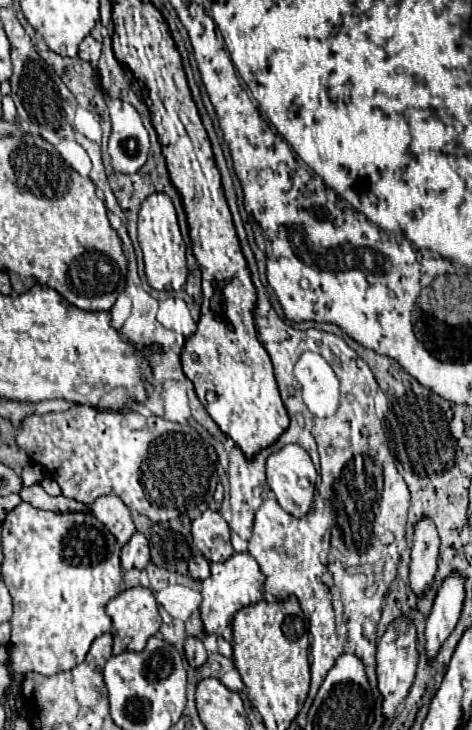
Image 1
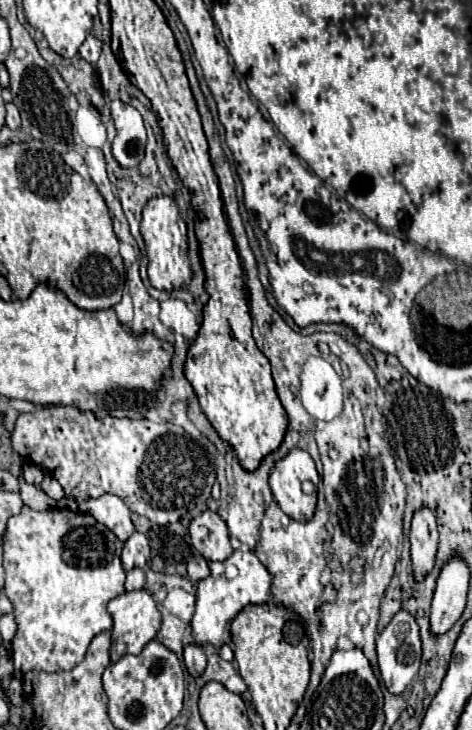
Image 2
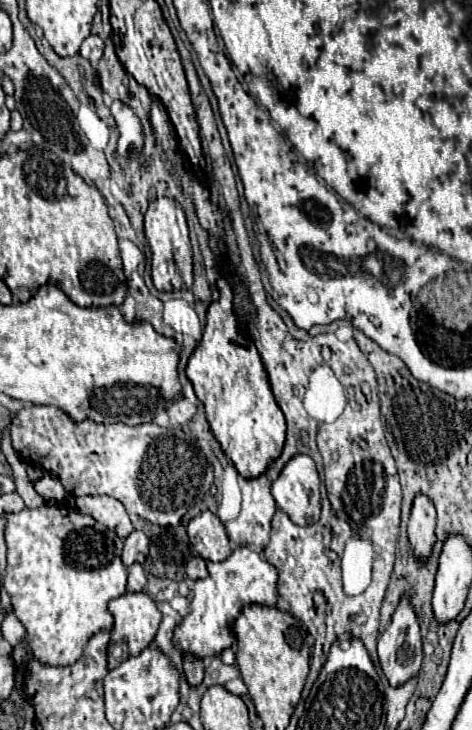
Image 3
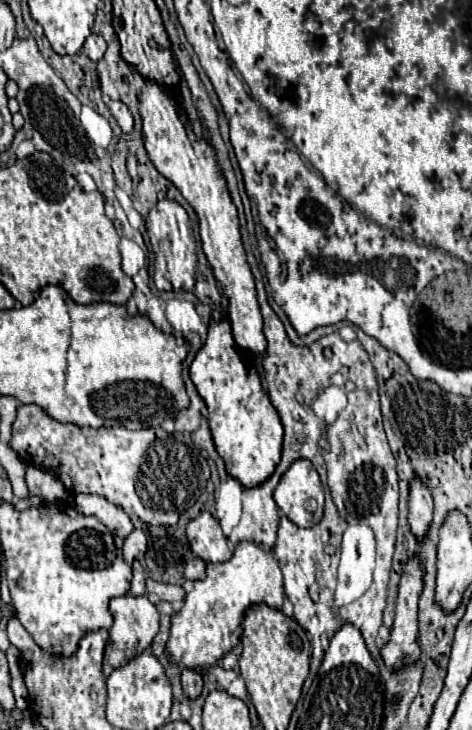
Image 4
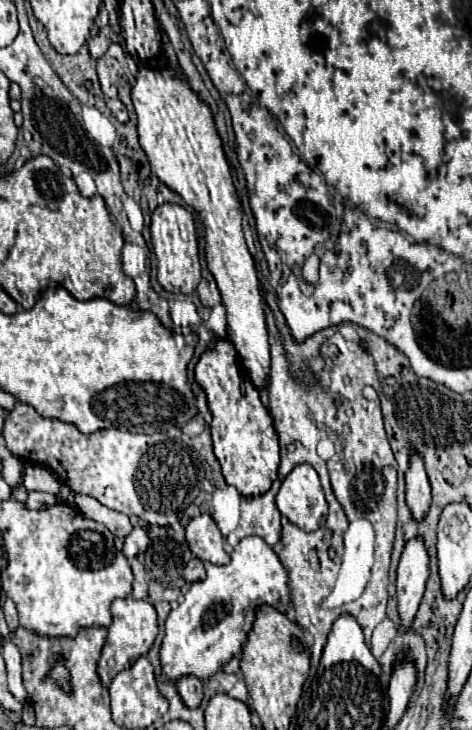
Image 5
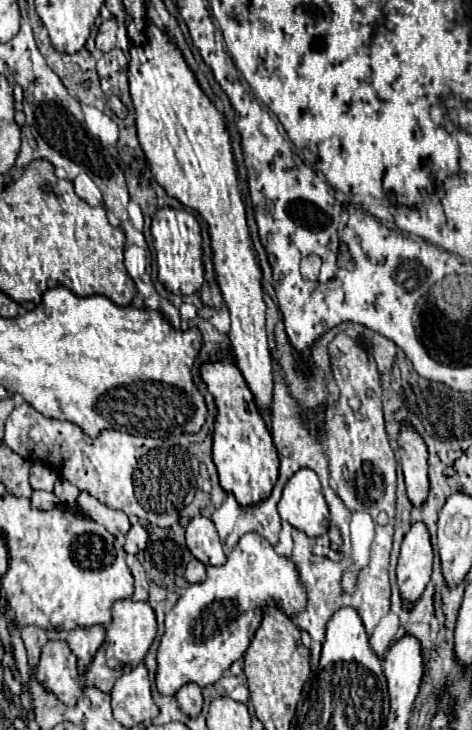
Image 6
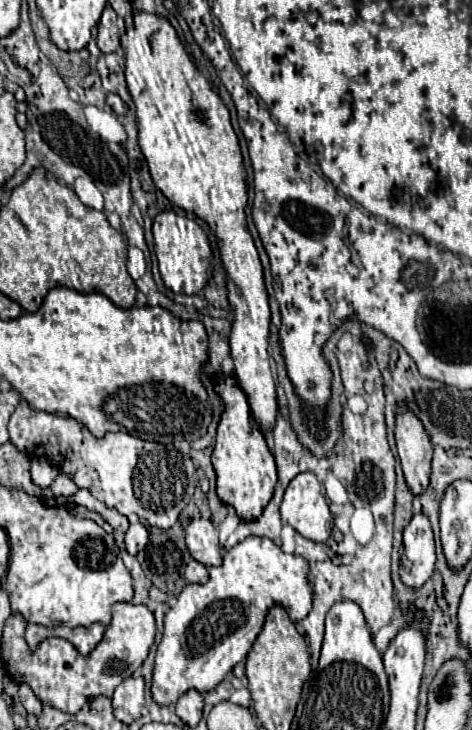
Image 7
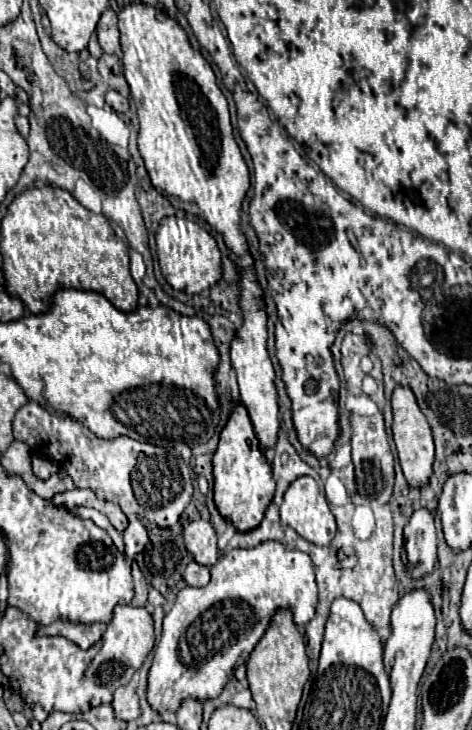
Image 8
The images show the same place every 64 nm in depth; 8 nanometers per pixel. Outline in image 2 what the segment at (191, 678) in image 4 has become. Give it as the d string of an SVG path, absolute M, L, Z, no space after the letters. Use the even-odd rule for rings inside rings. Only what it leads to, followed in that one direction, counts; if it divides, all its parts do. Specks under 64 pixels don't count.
M194 644L184 646L184 664L186 664L192 678L202 676L204 670L206 670L206 652L204 652L204 648L194 646Z

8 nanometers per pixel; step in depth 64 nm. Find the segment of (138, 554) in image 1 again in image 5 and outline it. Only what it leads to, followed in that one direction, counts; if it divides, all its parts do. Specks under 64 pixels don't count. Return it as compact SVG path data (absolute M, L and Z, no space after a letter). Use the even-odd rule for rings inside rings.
M134 526L134 530L132 530L132 532L126 536L126 540L124 540L124 550L122 550L122 552L124 552L126 558L138 556L138 554L146 552L148 542L150 542L150 538L148 538L146 530L140 528L140 526Z

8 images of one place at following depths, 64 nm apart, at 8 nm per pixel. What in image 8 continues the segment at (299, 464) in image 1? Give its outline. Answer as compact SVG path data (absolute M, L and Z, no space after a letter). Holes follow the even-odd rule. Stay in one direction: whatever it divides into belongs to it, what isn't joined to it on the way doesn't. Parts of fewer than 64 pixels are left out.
M302 476L290 484L288 492L284 494L284 502L280 506L280 518L284 524L294 528L304 540L308 540L316 546L328 546L336 534L336 520L328 508L324 490L320 490L318 482L310 476Z

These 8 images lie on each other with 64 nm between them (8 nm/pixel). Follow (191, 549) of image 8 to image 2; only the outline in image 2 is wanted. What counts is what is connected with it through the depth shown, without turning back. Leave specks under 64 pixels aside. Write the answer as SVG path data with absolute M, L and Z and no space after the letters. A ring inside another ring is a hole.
M212 510L202 512L190 522L192 546L212 562L226 560L234 550L230 546L226 522Z

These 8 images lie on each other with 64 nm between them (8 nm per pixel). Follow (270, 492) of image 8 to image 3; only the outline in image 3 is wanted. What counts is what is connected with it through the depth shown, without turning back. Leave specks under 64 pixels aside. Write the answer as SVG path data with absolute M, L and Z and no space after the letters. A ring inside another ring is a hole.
M226 278L218 280L220 300L208 308L208 320L202 340L188 360L186 376L194 386L198 400L206 408L206 418L220 442L226 458L234 464L242 478L258 478L268 466L280 458L286 422L274 402L268 374L252 340L240 334L236 314L232 310L232 288Z

